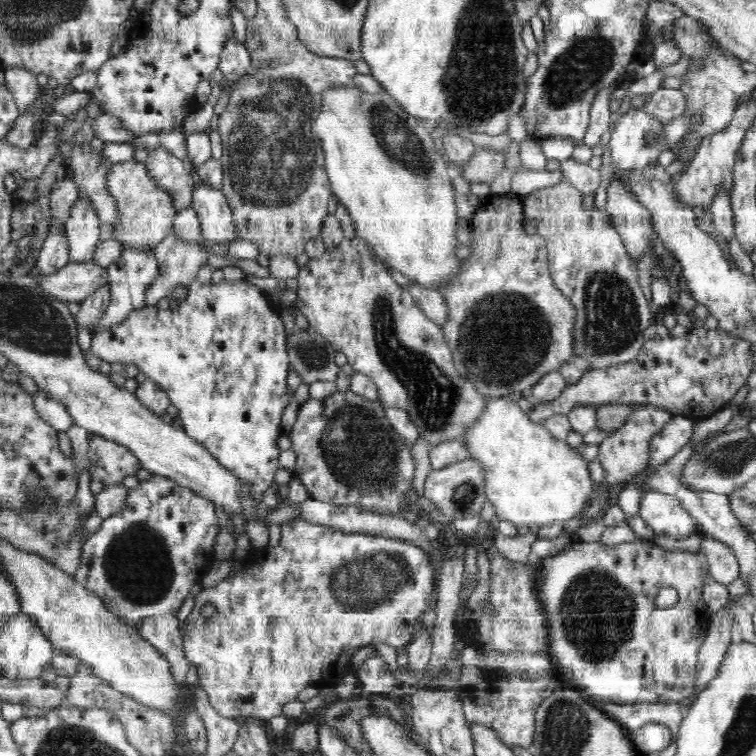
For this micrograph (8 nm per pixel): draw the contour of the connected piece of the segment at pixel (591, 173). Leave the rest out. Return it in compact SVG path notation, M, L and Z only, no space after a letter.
M573 158L560 161L560 171L564 180L577 188L583 195L594 194L602 182L600 170L592 167L589 163L580 162Z

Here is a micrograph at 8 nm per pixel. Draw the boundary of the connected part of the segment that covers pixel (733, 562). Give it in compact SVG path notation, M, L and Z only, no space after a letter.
M702 535L703 555L707 557L710 576L723 585L729 585L739 578L739 566L735 552L719 540Z

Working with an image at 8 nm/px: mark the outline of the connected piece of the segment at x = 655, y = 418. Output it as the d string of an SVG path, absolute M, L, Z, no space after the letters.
M651 404L630 405L632 412L628 420L618 429L614 429L610 436L599 445L598 460L605 471L606 485L612 492L616 491L628 480L632 480L638 472L642 472L649 462L649 444L651 438L658 434L669 420L677 416L663 408L656 408Z

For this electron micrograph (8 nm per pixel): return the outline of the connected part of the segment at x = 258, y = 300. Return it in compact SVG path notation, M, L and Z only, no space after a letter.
M197 278L188 287L188 294L185 299L178 300L178 308L160 310L154 307L144 307L139 311L134 311L127 316L126 320L120 322L112 328L98 331L98 334L93 334L91 341L91 351L96 358L104 360L109 363L122 362L123 364L134 364L138 370L147 376L148 380L155 382L161 390L168 393L172 406L176 406L179 410L179 417L182 420L183 429L191 436L196 442L204 445L204 448L211 452L211 455L227 468L233 475L240 481L240 485L250 482L252 484L251 499L255 504L260 504L264 498L264 492L268 488L275 486L274 473L278 468L281 468L279 456L281 453L278 447L278 438L282 432L280 431L280 418L282 412L286 410L286 406L290 404L290 398L293 393L288 388L286 378L290 372L290 357L288 357L287 341L289 336L284 330L284 323L280 319L280 315L272 311L270 302L264 291L252 286L243 280L226 282L222 281L220 284L207 284L202 285Z

